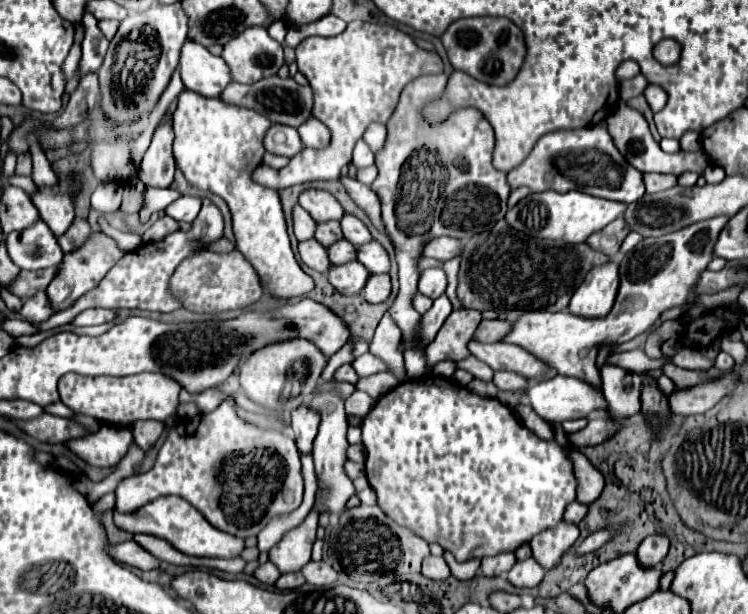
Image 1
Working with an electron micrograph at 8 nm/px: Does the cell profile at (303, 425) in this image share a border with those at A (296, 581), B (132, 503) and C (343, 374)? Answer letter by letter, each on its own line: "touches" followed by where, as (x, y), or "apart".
A: apart
B: touches (295, 443)
C: apart

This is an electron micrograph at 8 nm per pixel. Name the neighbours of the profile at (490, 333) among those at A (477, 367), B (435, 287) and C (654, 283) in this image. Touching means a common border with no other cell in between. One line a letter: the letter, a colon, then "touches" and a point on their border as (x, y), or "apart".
A: apart
B: apart
C: touches (507, 332)

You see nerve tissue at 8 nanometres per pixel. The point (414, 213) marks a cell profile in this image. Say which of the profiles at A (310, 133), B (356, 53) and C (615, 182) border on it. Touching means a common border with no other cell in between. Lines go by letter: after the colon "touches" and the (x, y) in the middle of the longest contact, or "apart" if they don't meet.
A: apart
B: touches (404, 87)
C: touches (507, 181)

